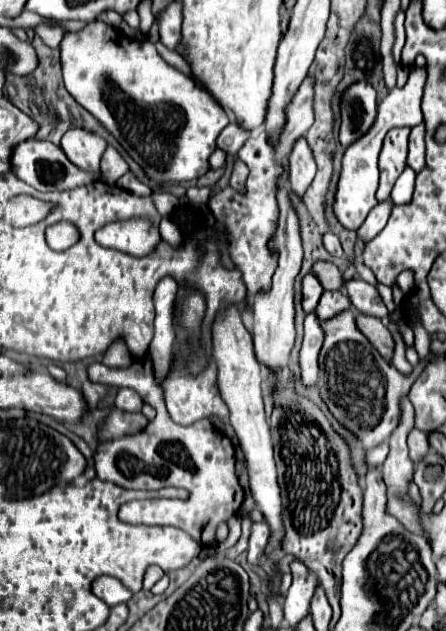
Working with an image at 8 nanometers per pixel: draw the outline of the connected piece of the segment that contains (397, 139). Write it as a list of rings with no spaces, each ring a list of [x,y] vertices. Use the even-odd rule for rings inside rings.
[[[392,129],[386,133],[384,139],[384,147],[379,155],[379,187],[376,197],[378,201],[386,201],[390,197],[390,191],[398,179],[398,175],[402,173],[402,169],[406,167],[406,157],[408,157],[408,135],[410,129]]]

